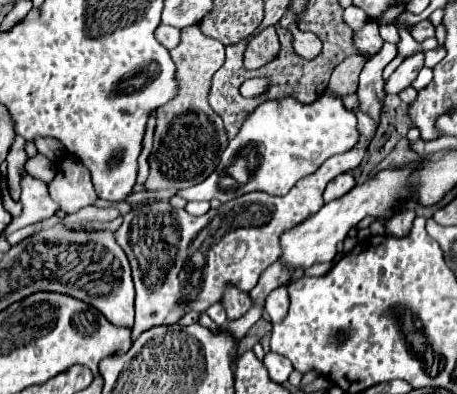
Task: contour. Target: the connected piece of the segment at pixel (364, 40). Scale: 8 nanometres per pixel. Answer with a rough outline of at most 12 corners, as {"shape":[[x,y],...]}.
{"shape":[[370,20],[354,32],[366,58],[382,48],[378,24]]}

